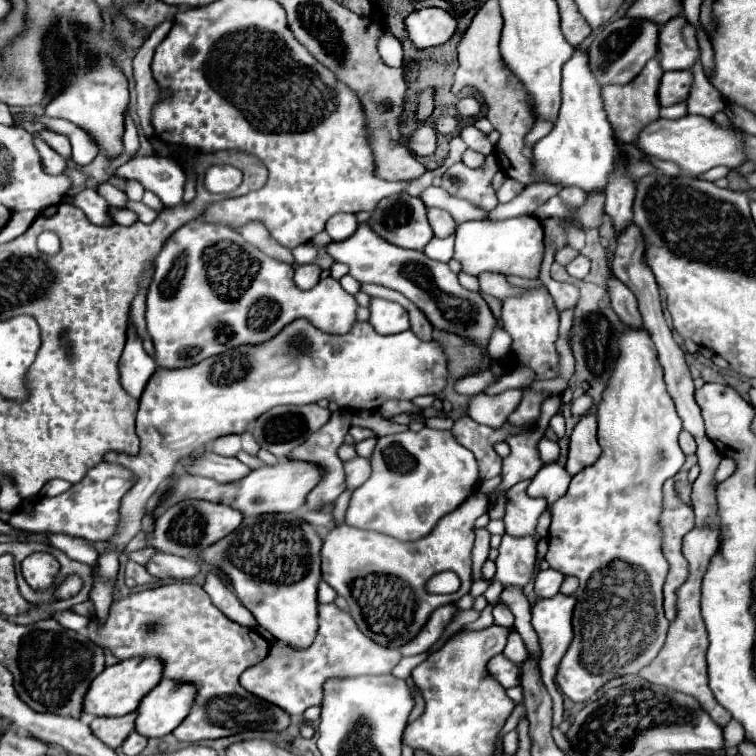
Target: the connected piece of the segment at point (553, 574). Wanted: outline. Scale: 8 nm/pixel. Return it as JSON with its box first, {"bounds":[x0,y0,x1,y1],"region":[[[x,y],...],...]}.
{"bounds":[535,568,565,598],"region":[[[549,568],[549,570],[541,570],[537,576],[535,576],[535,592],[537,596],[543,596],[543,598],[551,598],[559,592],[561,584],[565,580],[565,574]]]}

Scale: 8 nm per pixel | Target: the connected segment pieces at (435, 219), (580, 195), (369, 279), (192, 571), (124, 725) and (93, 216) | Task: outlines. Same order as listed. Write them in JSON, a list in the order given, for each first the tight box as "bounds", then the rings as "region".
[{"bounds":[429,208,455,238],"region":[[[429,208],[429,224],[437,238],[447,238],[455,232],[455,220],[447,210]]]},{"bounds":[559,188,585,206],"region":[[[565,188],[565,190],[561,190],[561,194],[559,194],[567,204],[571,204],[571,206],[581,206],[583,202],[585,202],[585,192],[583,190],[579,190],[579,188]]]},{"bounds":[325,224,495,348],"region":[[[359,224],[357,232],[351,238],[343,242],[331,242],[325,246],[325,250],[333,260],[345,262],[351,268],[353,278],[359,280],[361,284],[381,284],[405,294],[429,316],[435,328],[477,340],[483,348],[487,346],[495,326],[495,318],[487,302],[481,298],[481,294],[465,290],[447,264],[429,260],[419,250],[407,250],[389,244],[379,234],[375,234],[367,224]]]},{"bounds":[145,554,199,580],"region":[[[153,554],[149,558],[149,562],[145,564],[147,572],[155,578],[161,580],[191,580],[197,572],[199,572],[199,564],[195,560],[189,558],[181,558],[181,556],[169,556],[169,554]]]},{"bounds":[91,712,137,750],"region":[[[131,712],[125,716],[97,716],[91,722],[91,730],[103,744],[115,750],[135,730],[135,718],[137,718],[137,712]]]},{"bounds":[69,188,113,226],"region":[[[85,188],[85,190],[77,192],[75,196],[71,196],[69,202],[71,202],[73,206],[81,208],[93,224],[99,224],[99,226],[113,224],[111,218],[109,218],[109,214],[107,214],[107,202],[97,194],[97,190]]]}]

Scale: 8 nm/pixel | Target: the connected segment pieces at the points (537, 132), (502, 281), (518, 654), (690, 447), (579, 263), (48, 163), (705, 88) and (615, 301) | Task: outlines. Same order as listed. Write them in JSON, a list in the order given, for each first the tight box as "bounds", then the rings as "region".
[{"bounds":[527,120,553,146],"region":[[[537,120],[535,122],[535,128],[529,132],[529,136],[527,136],[527,146],[533,146],[539,138],[543,138],[543,136],[547,136],[549,132],[551,132],[551,128],[553,128],[553,124],[551,124],[551,120],[547,122],[547,120]]]},{"bounds":[479,272,525,300],"region":[[[483,272],[483,274],[479,274],[479,284],[481,284],[481,292],[491,294],[491,296],[495,296],[499,300],[509,298],[511,294],[521,296],[525,292],[525,288],[521,288],[521,286],[511,286],[507,282],[507,278],[503,274],[499,274],[499,272]]]},{"bounds":[503,628,527,666],"region":[[[509,628],[509,636],[507,636],[507,646],[503,650],[505,656],[509,656],[509,660],[513,660],[515,664],[521,666],[521,662],[527,658],[527,648],[519,636],[519,632],[515,628]]]},{"bounds":[679,430,697,454],"region":[[[683,430],[683,432],[679,434],[679,446],[681,446],[681,450],[683,450],[685,454],[695,454],[695,448],[697,448],[693,436],[691,436],[687,430]]]},{"bounds":[567,254,591,278],"region":[[[579,254],[577,258],[573,258],[569,264],[567,264],[567,272],[573,276],[573,278],[585,278],[590,271],[591,263],[589,259],[583,254]]]},{"bounds":[35,136,67,174],"region":[[[35,136],[35,146],[41,154],[41,164],[43,164],[43,170],[47,174],[63,174],[63,170],[67,168],[67,160],[57,154],[53,148],[49,148],[39,136]]]},{"bounds":[687,62,725,118],"region":[[[699,62],[691,68],[691,72],[695,76],[695,82],[693,82],[691,94],[687,98],[687,112],[689,114],[701,114],[701,116],[713,118],[715,112],[719,112],[719,110],[725,108],[725,98],[705,78],[703,68],[701,68]]]},{"bounds":[607,278,643,328],"region":[[[609,278],[607,292],[611,296],[611,306],[621,322],[629,328],[643,328],[643,320],[637,310],[637,298],[633,292],[629,292],[629,288],[625,288],[625,284],[621,284],[617,278]]]}]

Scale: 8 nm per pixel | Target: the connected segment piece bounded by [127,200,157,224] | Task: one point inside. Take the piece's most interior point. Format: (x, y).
(144, 213)

